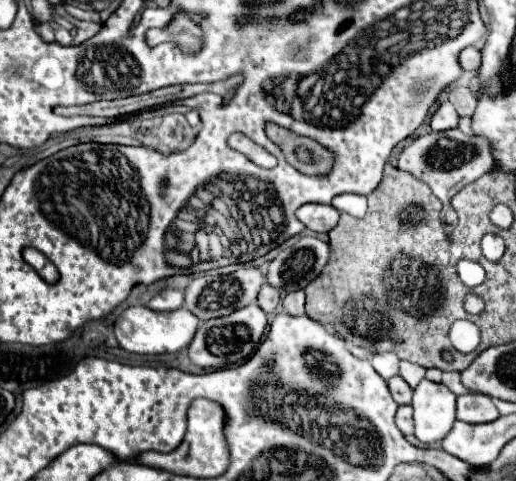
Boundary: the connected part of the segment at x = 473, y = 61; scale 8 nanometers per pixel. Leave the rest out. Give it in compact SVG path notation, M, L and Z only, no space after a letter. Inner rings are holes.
M467 47L459 53L459 63L463 71L475 71L481 65L481 53L475 47Z

